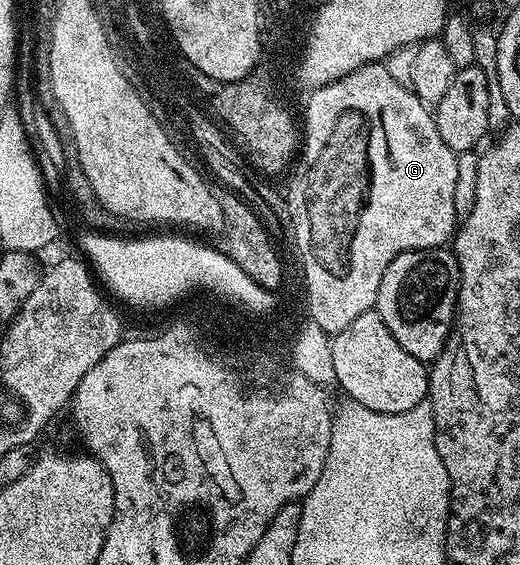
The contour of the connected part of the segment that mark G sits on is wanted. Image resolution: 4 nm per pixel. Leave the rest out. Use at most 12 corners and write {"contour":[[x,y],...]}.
{"contour":[[383,63],[308,95],[290,221],[312,324],[459,224],[458,154]]}

